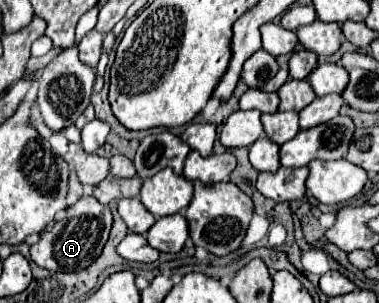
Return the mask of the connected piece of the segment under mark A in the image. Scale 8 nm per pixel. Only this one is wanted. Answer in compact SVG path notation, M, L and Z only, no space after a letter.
M82 197L76 205L66 209L66 221L56 221L50 231L44 231L40 235L40 241L30 247L32 261L48 271L64 271L74 273L90 267L98 255L102 253L102 247L108 241L112 229L112 213L110 207L102 205L96 197Z

